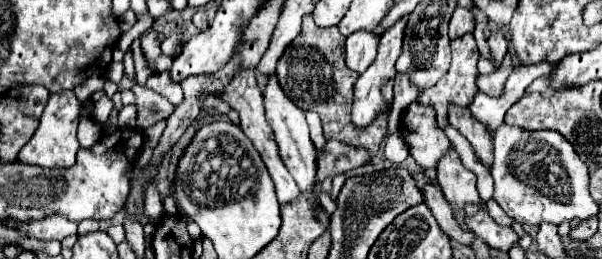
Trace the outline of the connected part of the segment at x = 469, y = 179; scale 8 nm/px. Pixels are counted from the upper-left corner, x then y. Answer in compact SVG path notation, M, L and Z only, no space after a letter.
M450 151L438 165L438 181L450 205L456 211L464 211L466 205L482 205L480 193L476 189L476 175L462 167L458 155Z

